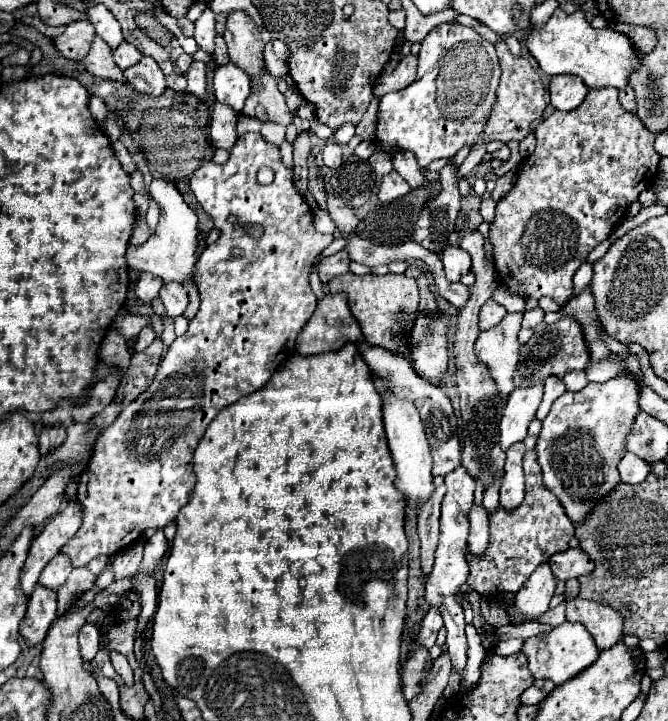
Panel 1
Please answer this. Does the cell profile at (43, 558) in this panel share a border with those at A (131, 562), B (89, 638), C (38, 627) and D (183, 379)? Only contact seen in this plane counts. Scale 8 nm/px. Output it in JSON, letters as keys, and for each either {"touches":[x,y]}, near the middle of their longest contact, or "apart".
{"A":"apart","B":"apart","C":{"touches":[32,591]},"D":{"touches":[78,529]}}

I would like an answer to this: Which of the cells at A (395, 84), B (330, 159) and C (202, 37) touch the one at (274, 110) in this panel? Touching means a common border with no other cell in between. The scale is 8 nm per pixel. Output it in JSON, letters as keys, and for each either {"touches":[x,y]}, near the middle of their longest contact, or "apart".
{"A":"apart","B":"apart","C":"apart"}

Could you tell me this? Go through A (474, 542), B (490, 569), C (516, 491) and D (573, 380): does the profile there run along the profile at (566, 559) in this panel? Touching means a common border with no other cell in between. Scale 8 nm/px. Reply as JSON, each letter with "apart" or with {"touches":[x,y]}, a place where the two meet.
{"A":"apart","B":{"touches":[558,552]},"C":"apart","D":"apart"}

